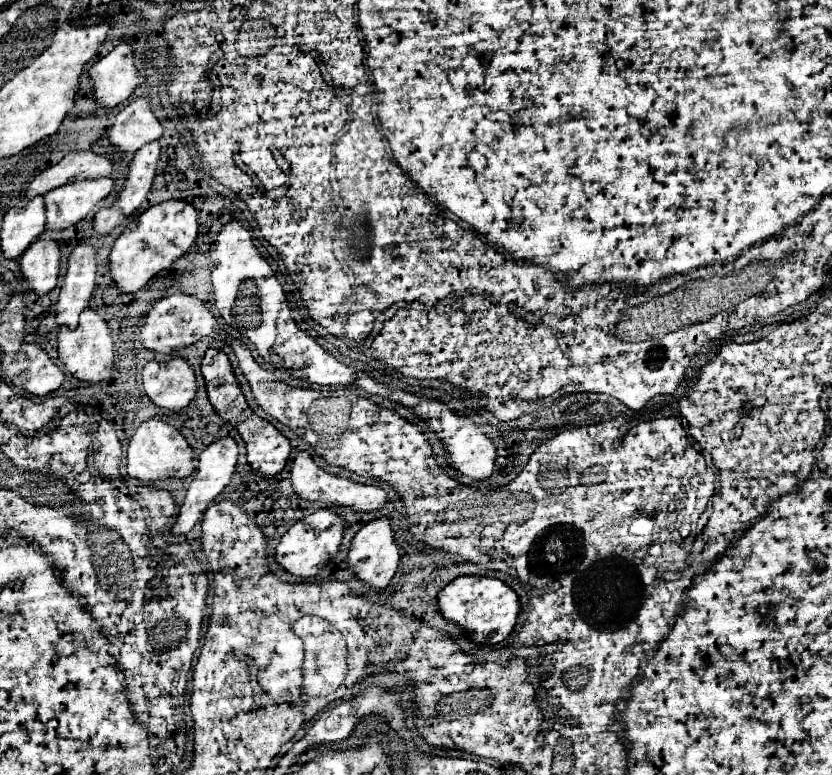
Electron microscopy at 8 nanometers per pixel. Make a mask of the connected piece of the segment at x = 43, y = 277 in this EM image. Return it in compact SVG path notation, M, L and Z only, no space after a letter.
M38 238L20 258L20 272L36 294L46 294L56 286L60 272L60 246L56 240Z

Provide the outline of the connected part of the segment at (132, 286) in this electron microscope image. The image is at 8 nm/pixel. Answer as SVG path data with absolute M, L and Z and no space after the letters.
M166 200L136 216L114 242L110 252L110 274L122 292L140 290L152 276L166 270L188 252L198 234L198 212L188 200Z

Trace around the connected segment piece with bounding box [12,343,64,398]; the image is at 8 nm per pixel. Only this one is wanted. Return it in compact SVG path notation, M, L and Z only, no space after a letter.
M23 343L22 351L28 354L30 364L22 374L18 374L12 380L12 384L20 386L40 398L58 390L60 384L64 382L64 372L52 362L48 352L34 343Z

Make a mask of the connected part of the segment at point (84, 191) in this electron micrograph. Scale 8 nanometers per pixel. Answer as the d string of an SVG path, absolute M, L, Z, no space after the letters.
M94 178L64 184L60 188L50 190L44 196L46 228L60 230L80 222L102 198L106 198L112 192L112 188L114 188L112 178Z

